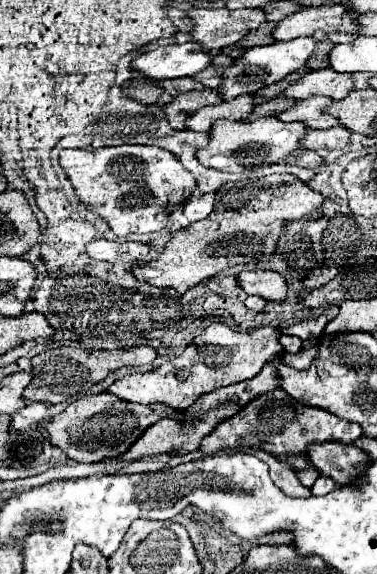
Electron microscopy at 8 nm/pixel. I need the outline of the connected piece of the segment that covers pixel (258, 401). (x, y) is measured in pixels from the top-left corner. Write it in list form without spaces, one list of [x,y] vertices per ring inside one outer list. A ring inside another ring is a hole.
[[[275,389],[269,393],[263,393],[255,397],[247,407],[243,407],[239,413],[235,413],[231,419],[225,419],[225,423],[219,423],[211,435],[207,435],[201,441],[201,451],[205,455],[219,453],[225,449],[239,451],[239,449],[263,449],[277,457],[279,461],[287,463],[287,455],[305,455],[307,447],[313,443],[325,443],[325,441],[337,441],[337,443],[355,443],[361,437],[361,427],[353,421],[339,419],[337,415],[307,407],[295,401],[291,395],[287,395],[283,389]]]

